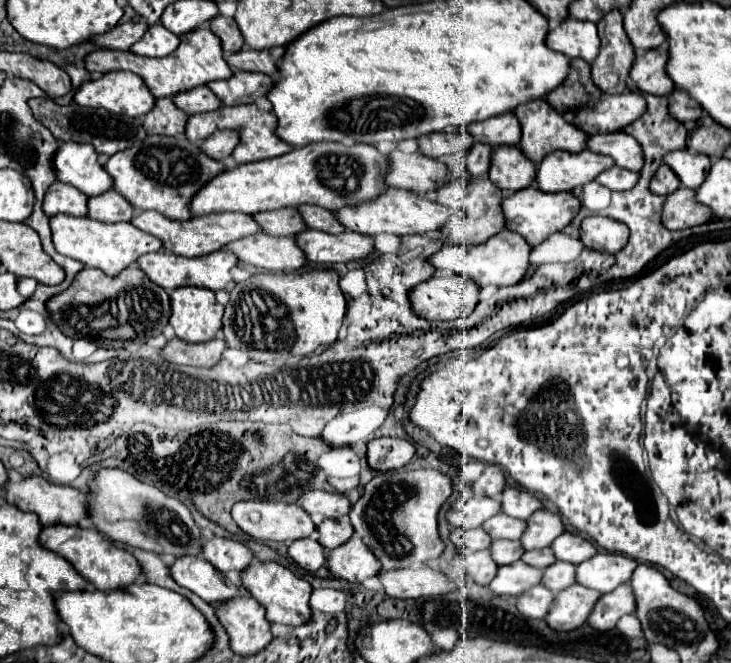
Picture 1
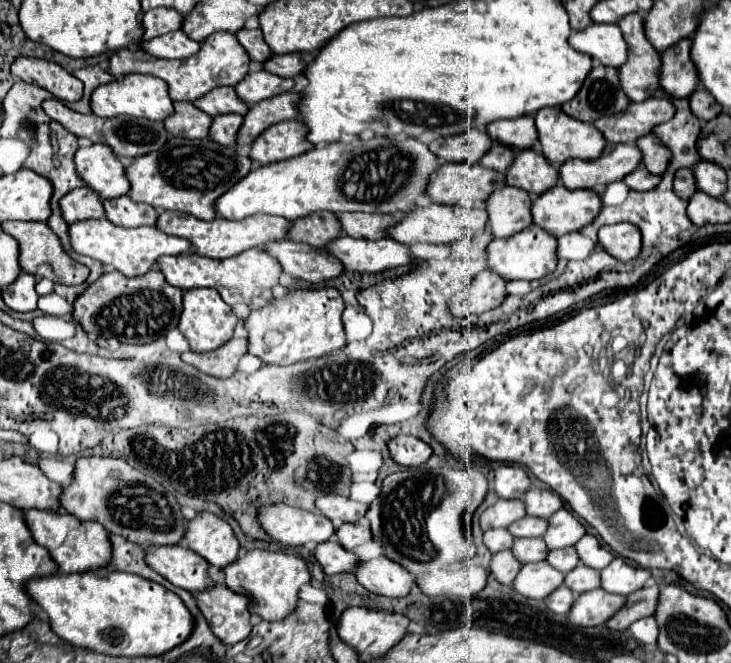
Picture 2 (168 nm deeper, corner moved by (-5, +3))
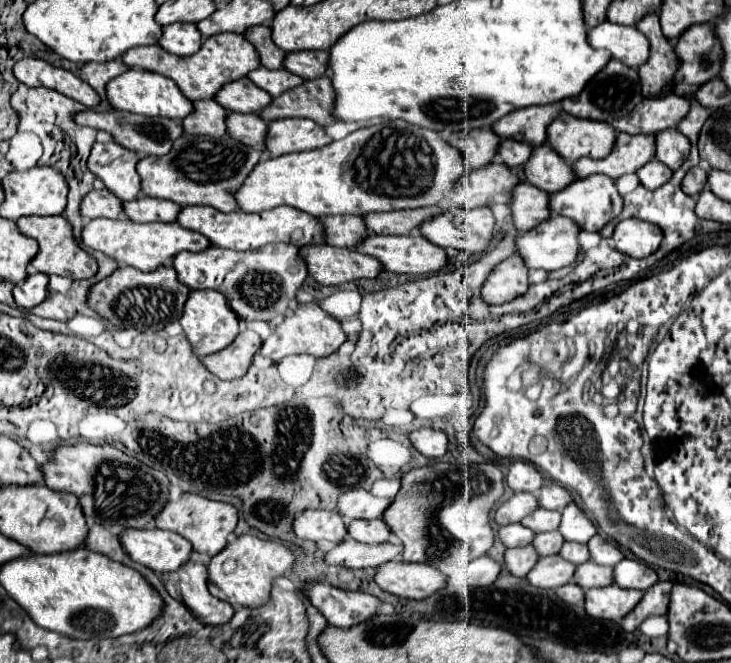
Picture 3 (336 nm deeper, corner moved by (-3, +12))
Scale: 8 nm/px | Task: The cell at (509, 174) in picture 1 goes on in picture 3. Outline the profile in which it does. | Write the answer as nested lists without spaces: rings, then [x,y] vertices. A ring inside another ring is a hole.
[[[547,144],[533,148],[533,154],[525,164],[525,178],[547,194],[555,194],[575,180],[573,168]]]

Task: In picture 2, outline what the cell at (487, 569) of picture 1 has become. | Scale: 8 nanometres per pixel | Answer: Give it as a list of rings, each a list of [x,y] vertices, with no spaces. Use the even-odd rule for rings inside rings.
[[[507,549],[499,551],[499,553],[493,553],[491,565],[489,565],[491,575],[503,585],[511,585],[511,581],[515,579],[515,573],[519,571],[519,567],[521,567],[521,563],[515,561],[511,551],[507,551]]]

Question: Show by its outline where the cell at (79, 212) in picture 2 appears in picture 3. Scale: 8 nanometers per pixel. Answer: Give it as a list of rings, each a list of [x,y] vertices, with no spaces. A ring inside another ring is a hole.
[[[91,190],[81,202],[81,216],[85,220],[93,218],[117,220],[123,216],[123,202],[109,190]]]

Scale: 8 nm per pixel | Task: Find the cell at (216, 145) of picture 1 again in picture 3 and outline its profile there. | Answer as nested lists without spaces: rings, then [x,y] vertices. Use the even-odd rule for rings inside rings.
[[[327,76],[317,80],[305,80],[301,86],[273,98],[271,106],[267,106],[261,112],[261,118],[265,120],[277,120],[277,118],[309,118],[315,120],[319,126],[335,124],[333,120],[333,92],[331,80]]]

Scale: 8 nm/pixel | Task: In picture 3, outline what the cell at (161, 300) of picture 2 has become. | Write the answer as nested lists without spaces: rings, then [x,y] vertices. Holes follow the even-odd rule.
[[[121,266],[109,278],[97,282],[89,292],[89,306],[117,328],[137,328],[143,332],[163,330],[183,314],[183,304],[189,298],[189,288],[177,280],[173,266],[161,266],[155,272]]]

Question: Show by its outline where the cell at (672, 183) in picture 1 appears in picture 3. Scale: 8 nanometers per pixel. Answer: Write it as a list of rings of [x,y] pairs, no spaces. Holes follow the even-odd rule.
[[[691,168],[681,184],[681,188],[689,194],[689,196],[699,196],[701,190],[707,186],[707,170],[703,168]]]

